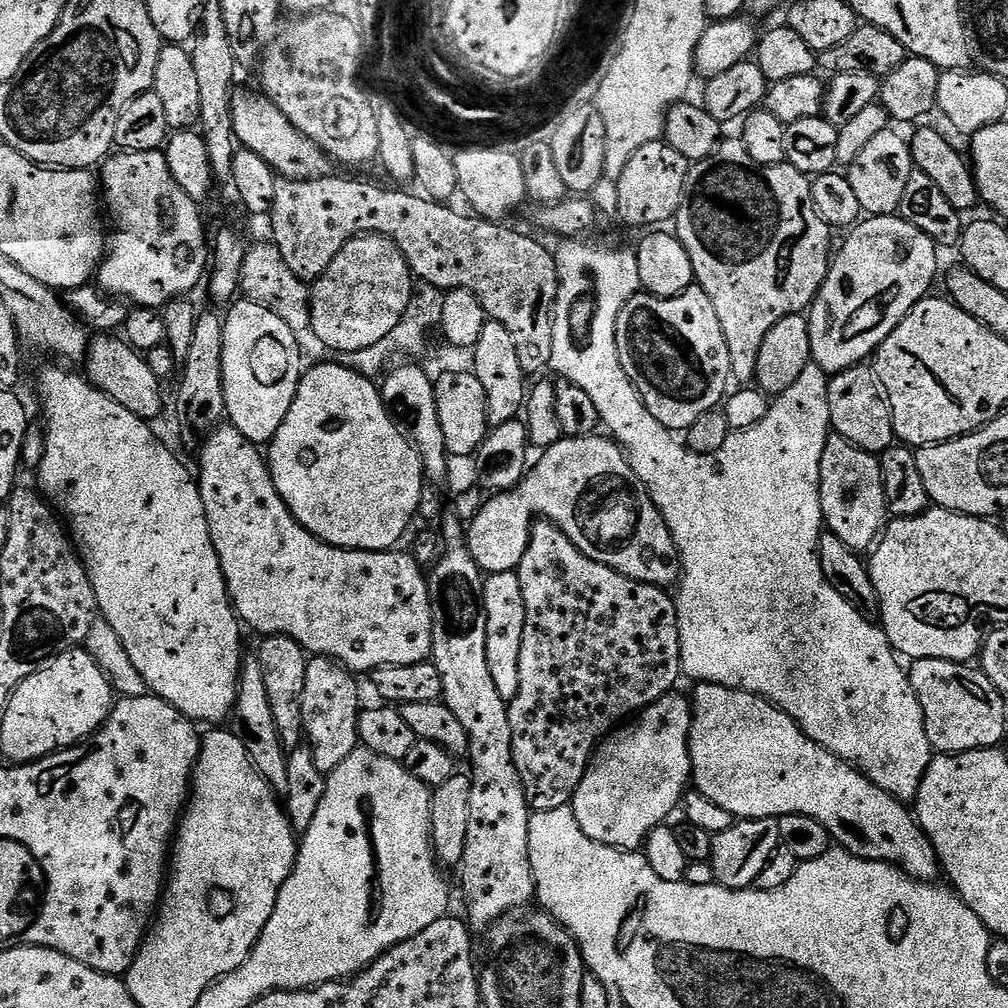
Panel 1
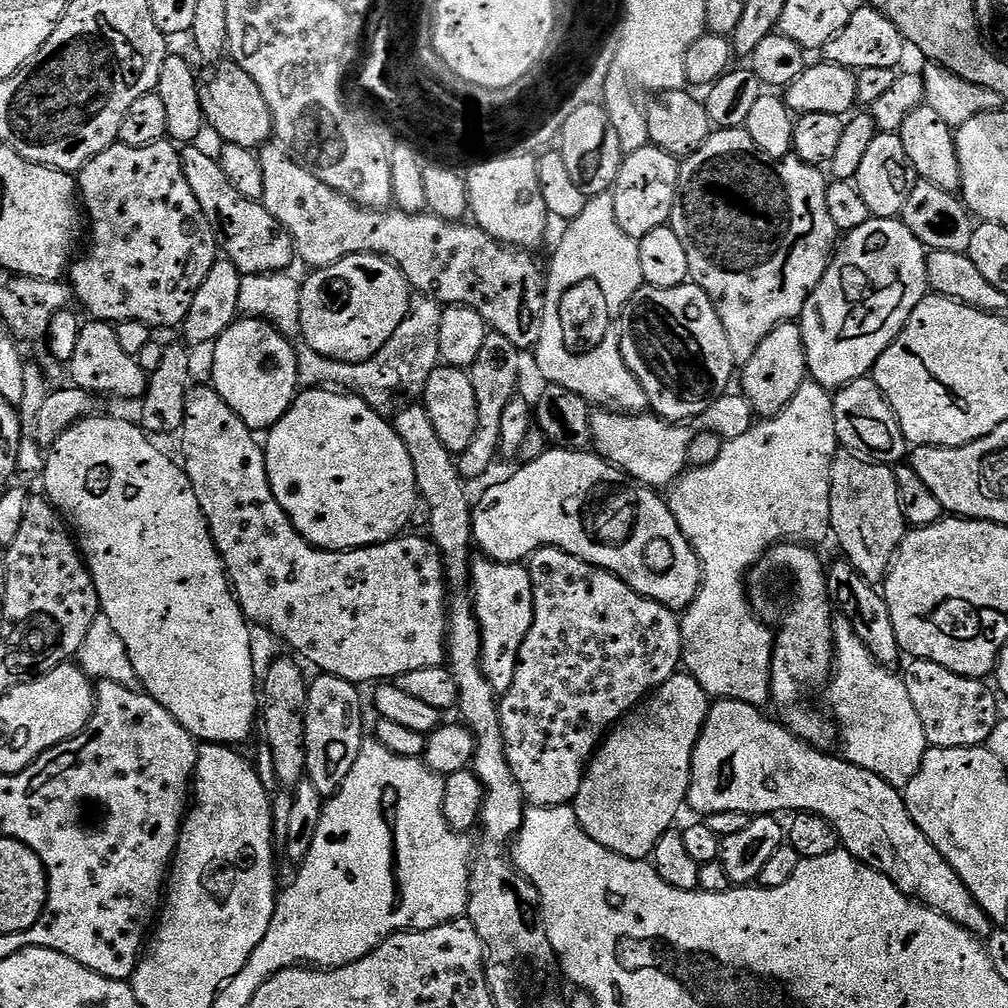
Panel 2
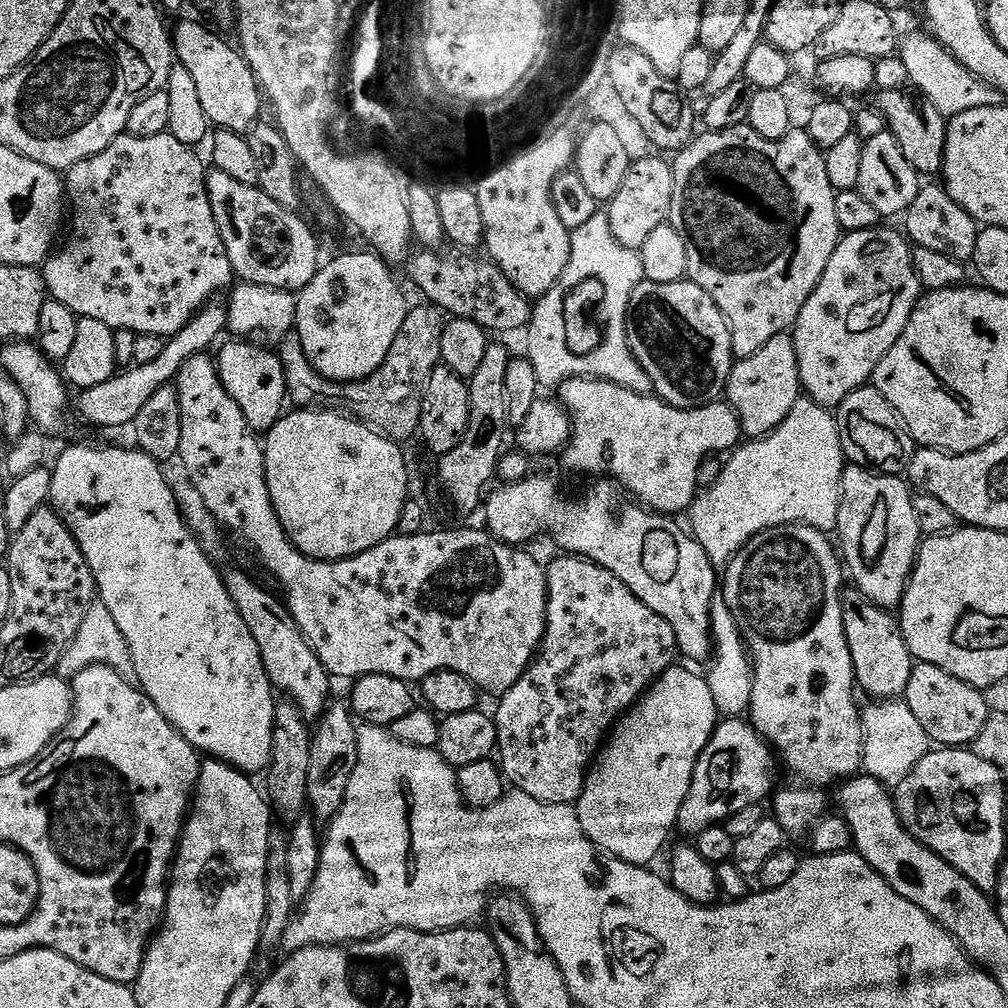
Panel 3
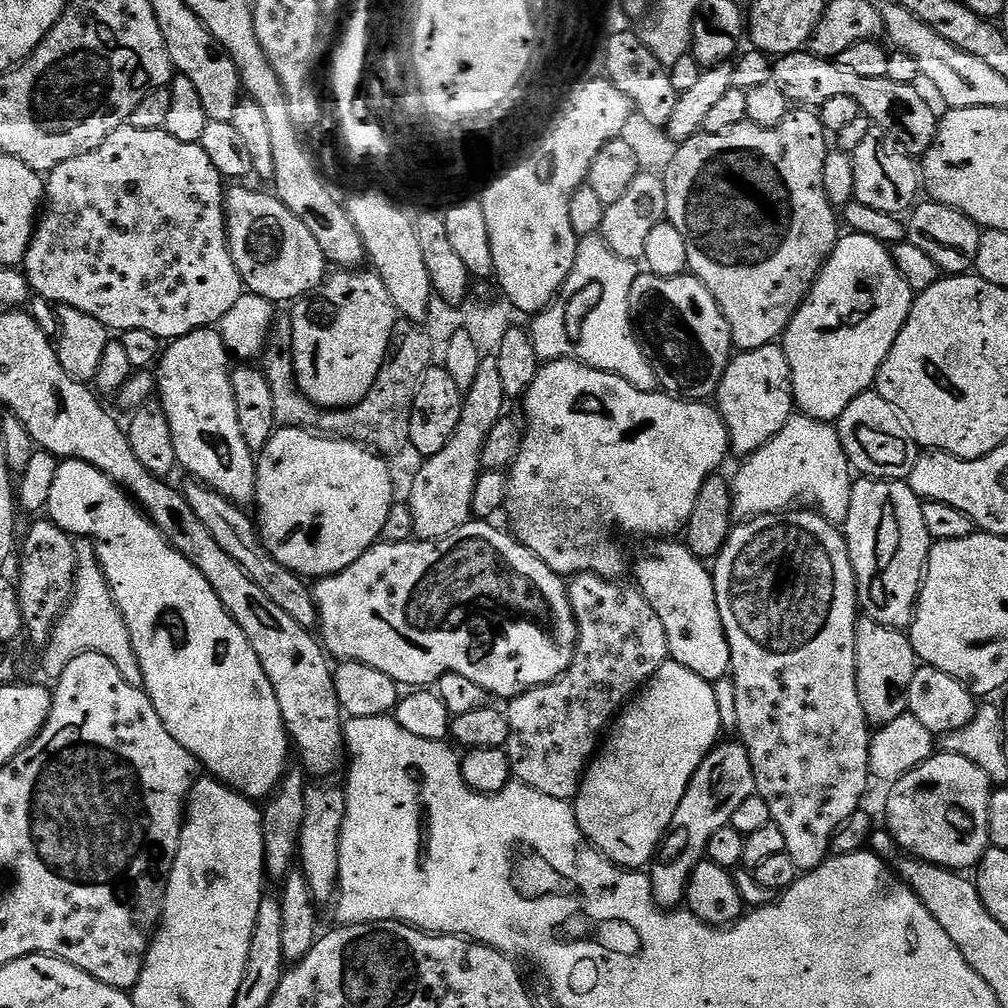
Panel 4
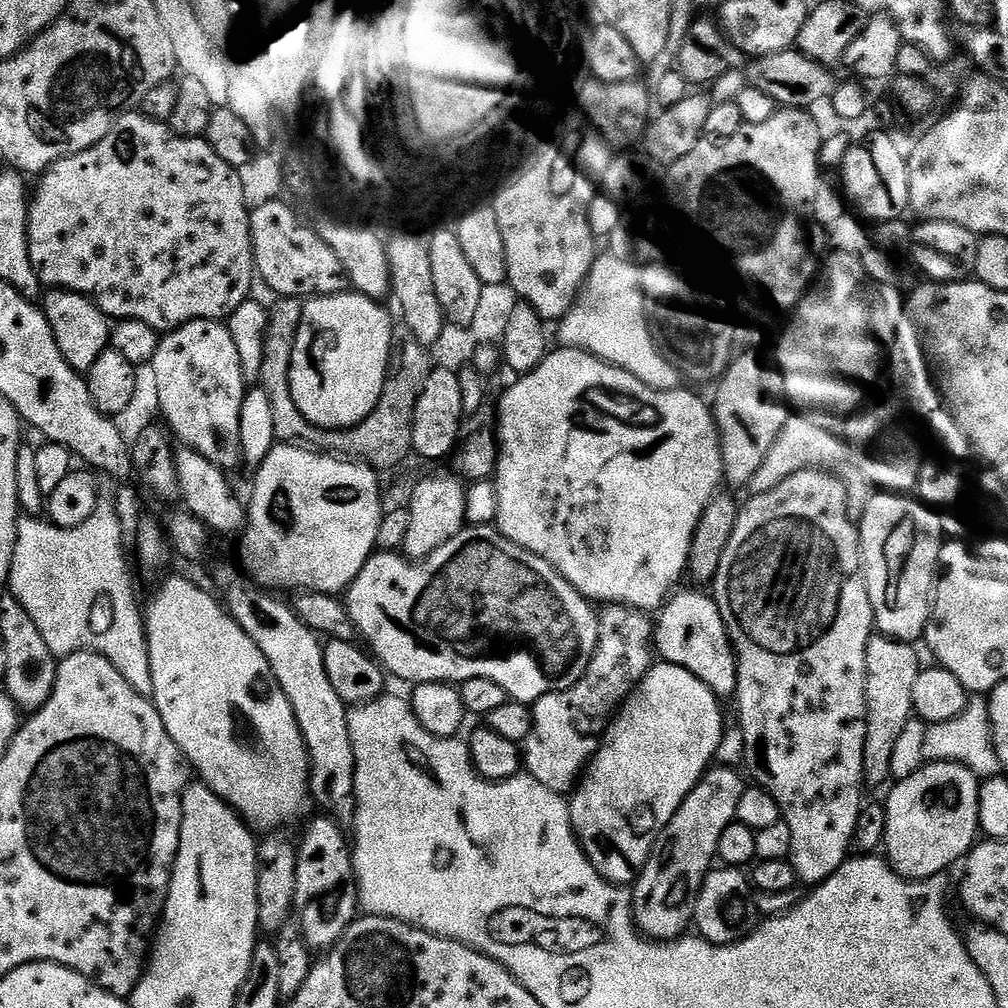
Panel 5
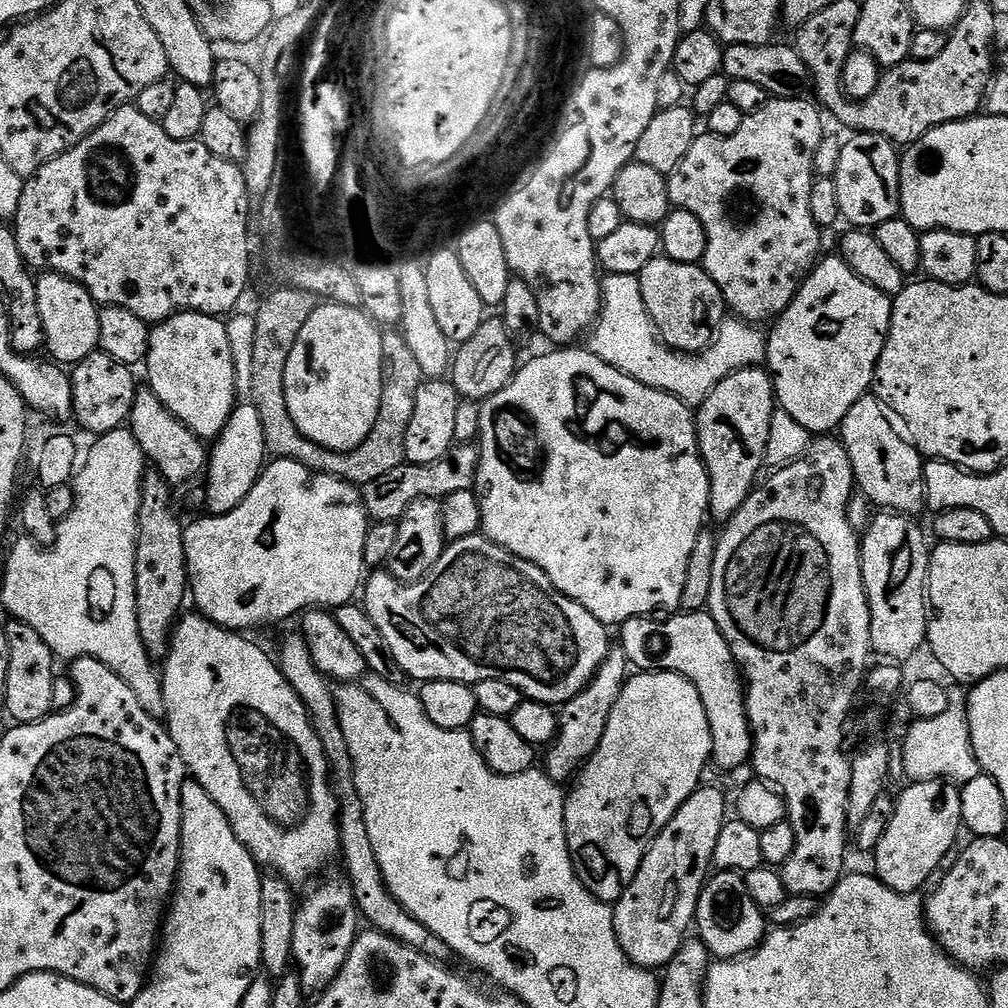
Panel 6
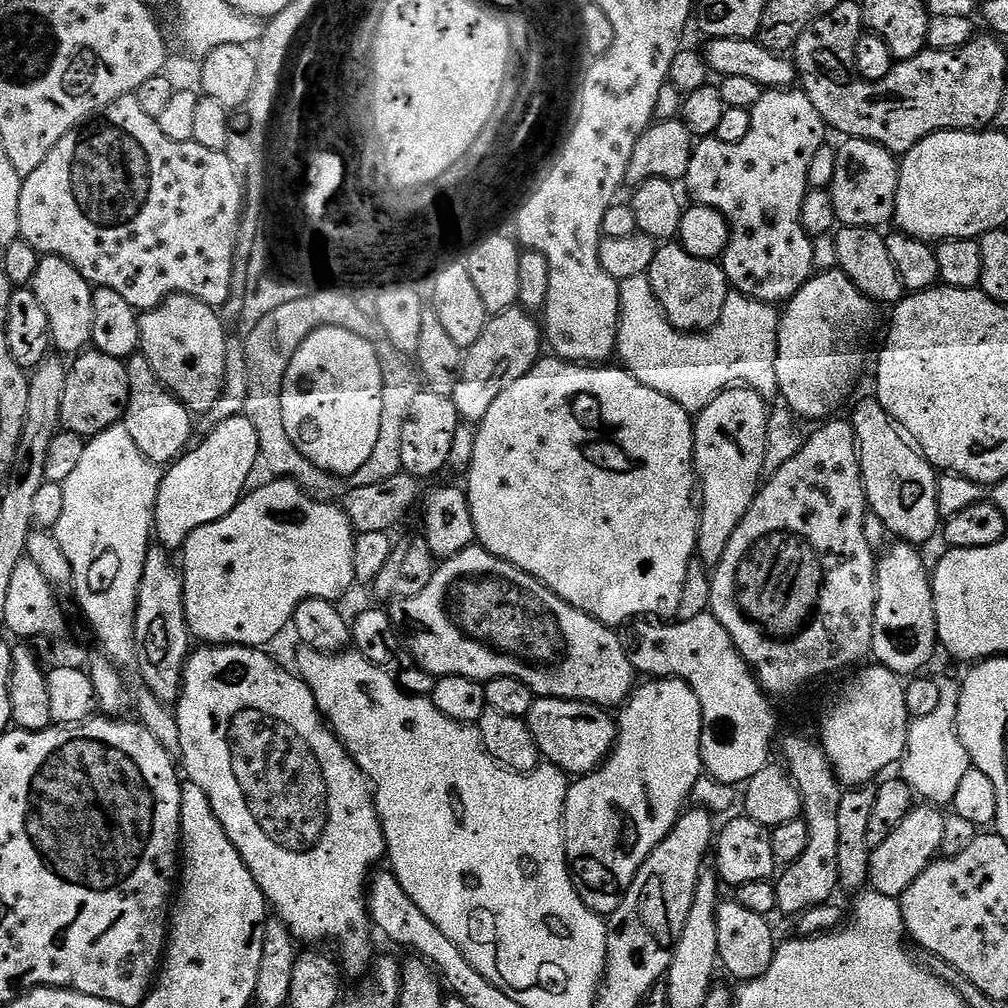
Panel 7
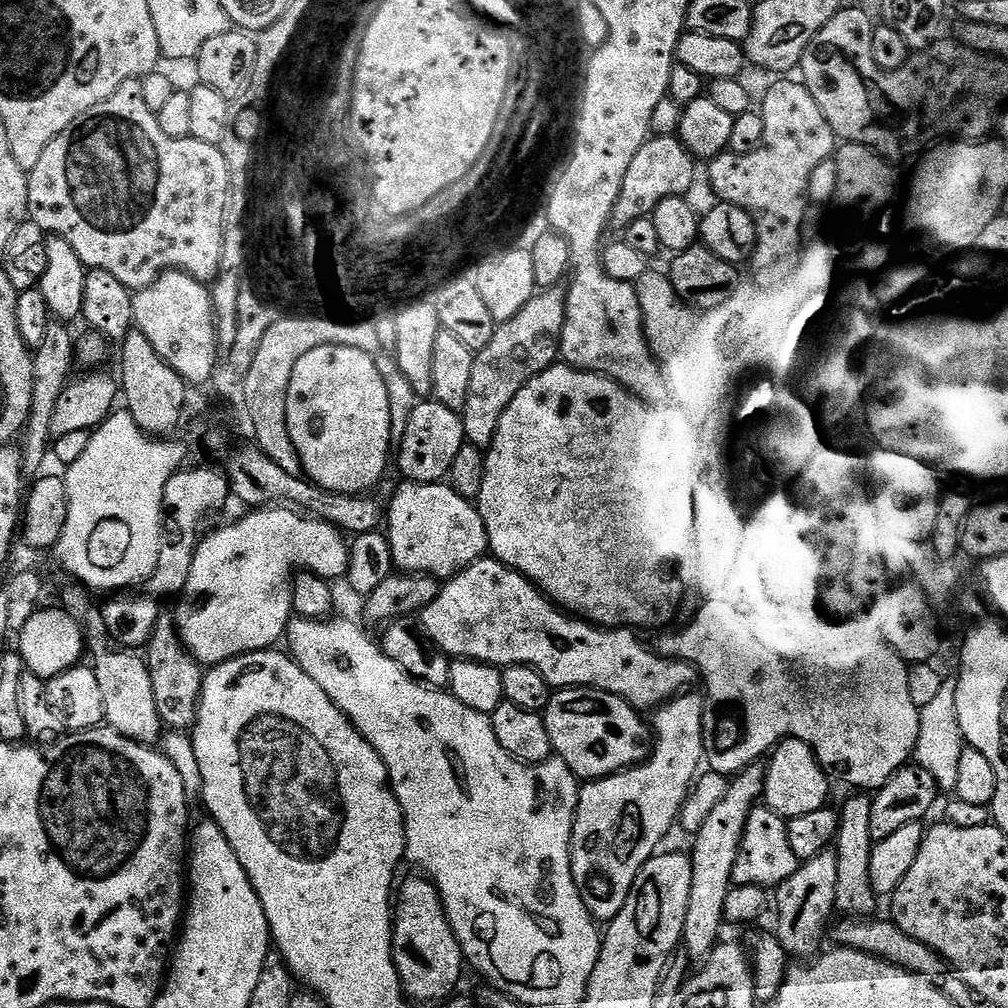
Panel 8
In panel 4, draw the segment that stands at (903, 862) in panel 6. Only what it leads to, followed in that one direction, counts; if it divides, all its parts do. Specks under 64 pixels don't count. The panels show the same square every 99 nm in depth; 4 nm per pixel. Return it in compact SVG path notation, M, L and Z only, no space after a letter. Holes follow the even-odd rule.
M941 751L920 764L913 772L906 774L891 785L888 796L888 825L897 849L905 848L909 857L925 860L927 864L936 864L939 868L953 870L975 869L984 853L990 847L988 823L990 822L990 798L994 785L988 775L968 758L962 758L953 752Z

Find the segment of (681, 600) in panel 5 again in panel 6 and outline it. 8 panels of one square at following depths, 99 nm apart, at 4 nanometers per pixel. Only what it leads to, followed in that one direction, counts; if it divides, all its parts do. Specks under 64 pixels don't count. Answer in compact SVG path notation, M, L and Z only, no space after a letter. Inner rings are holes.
M707 611L684 612L672 614L661 624L655 624L652 618L627 620L619 625L618 632L624 642L622 651L628 657L629 665L642 672L673 672L685 676L698 690L698 698L702 698L702 706L706 706L706 718L710 722L710 738L712 739L712 760L720 768L740 768L747 765L752 758L753 731L748 724L746 707L746 685L742 673L732 657L726 638L718 630L714 618Z

